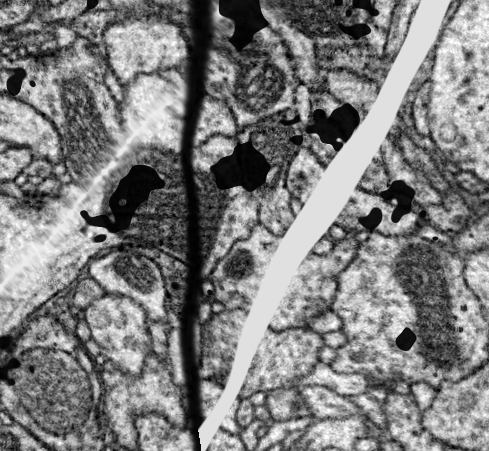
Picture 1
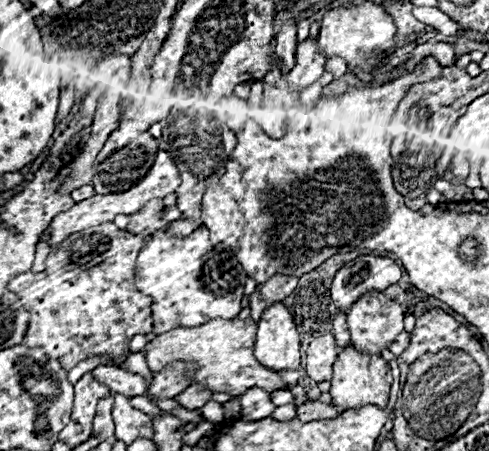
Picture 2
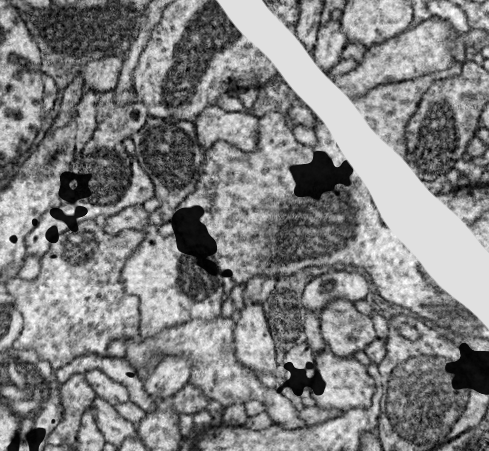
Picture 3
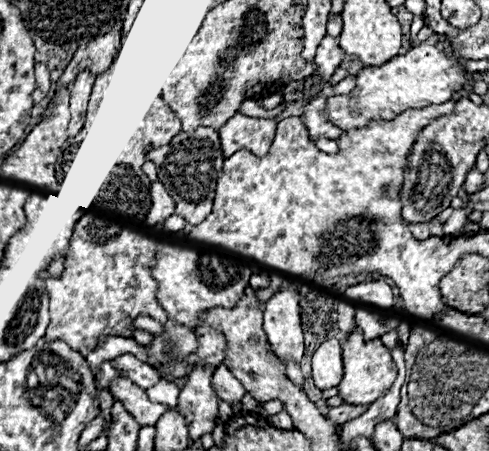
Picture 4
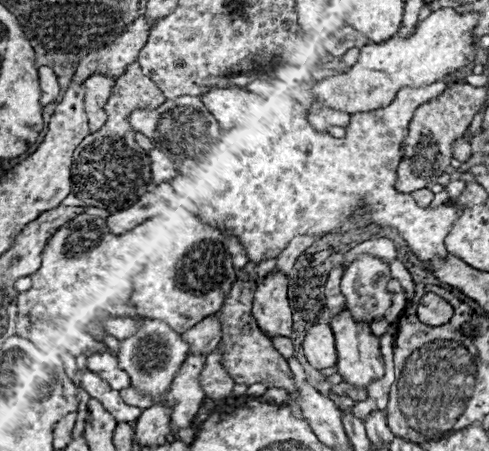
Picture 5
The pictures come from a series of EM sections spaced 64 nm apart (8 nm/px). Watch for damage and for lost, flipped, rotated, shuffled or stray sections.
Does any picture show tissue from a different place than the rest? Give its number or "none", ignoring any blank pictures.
none

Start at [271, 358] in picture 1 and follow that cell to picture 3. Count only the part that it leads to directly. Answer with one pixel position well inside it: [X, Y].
[211, 346]

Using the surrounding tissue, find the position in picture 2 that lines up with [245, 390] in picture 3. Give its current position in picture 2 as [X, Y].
[266, 381]

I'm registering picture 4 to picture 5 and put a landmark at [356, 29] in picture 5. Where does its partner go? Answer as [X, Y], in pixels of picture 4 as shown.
[358, 53]

